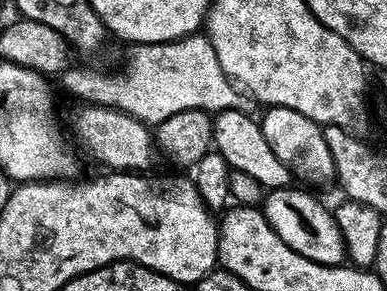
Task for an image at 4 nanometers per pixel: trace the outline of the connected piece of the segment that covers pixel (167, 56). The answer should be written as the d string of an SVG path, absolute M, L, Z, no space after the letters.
M206 35L178 37L175 41L158 41L152 45L136 44L128 49L131 50L127 53L127 62L116 73L72 67L58 74L58 88L80 97L80 102L116 109L148 127L161 124L169 119L169 115L177 115L177 111L190 109L204 109L212 115L222 109L236 109L249 114L256 112L255 98L240 91L228 77Z

